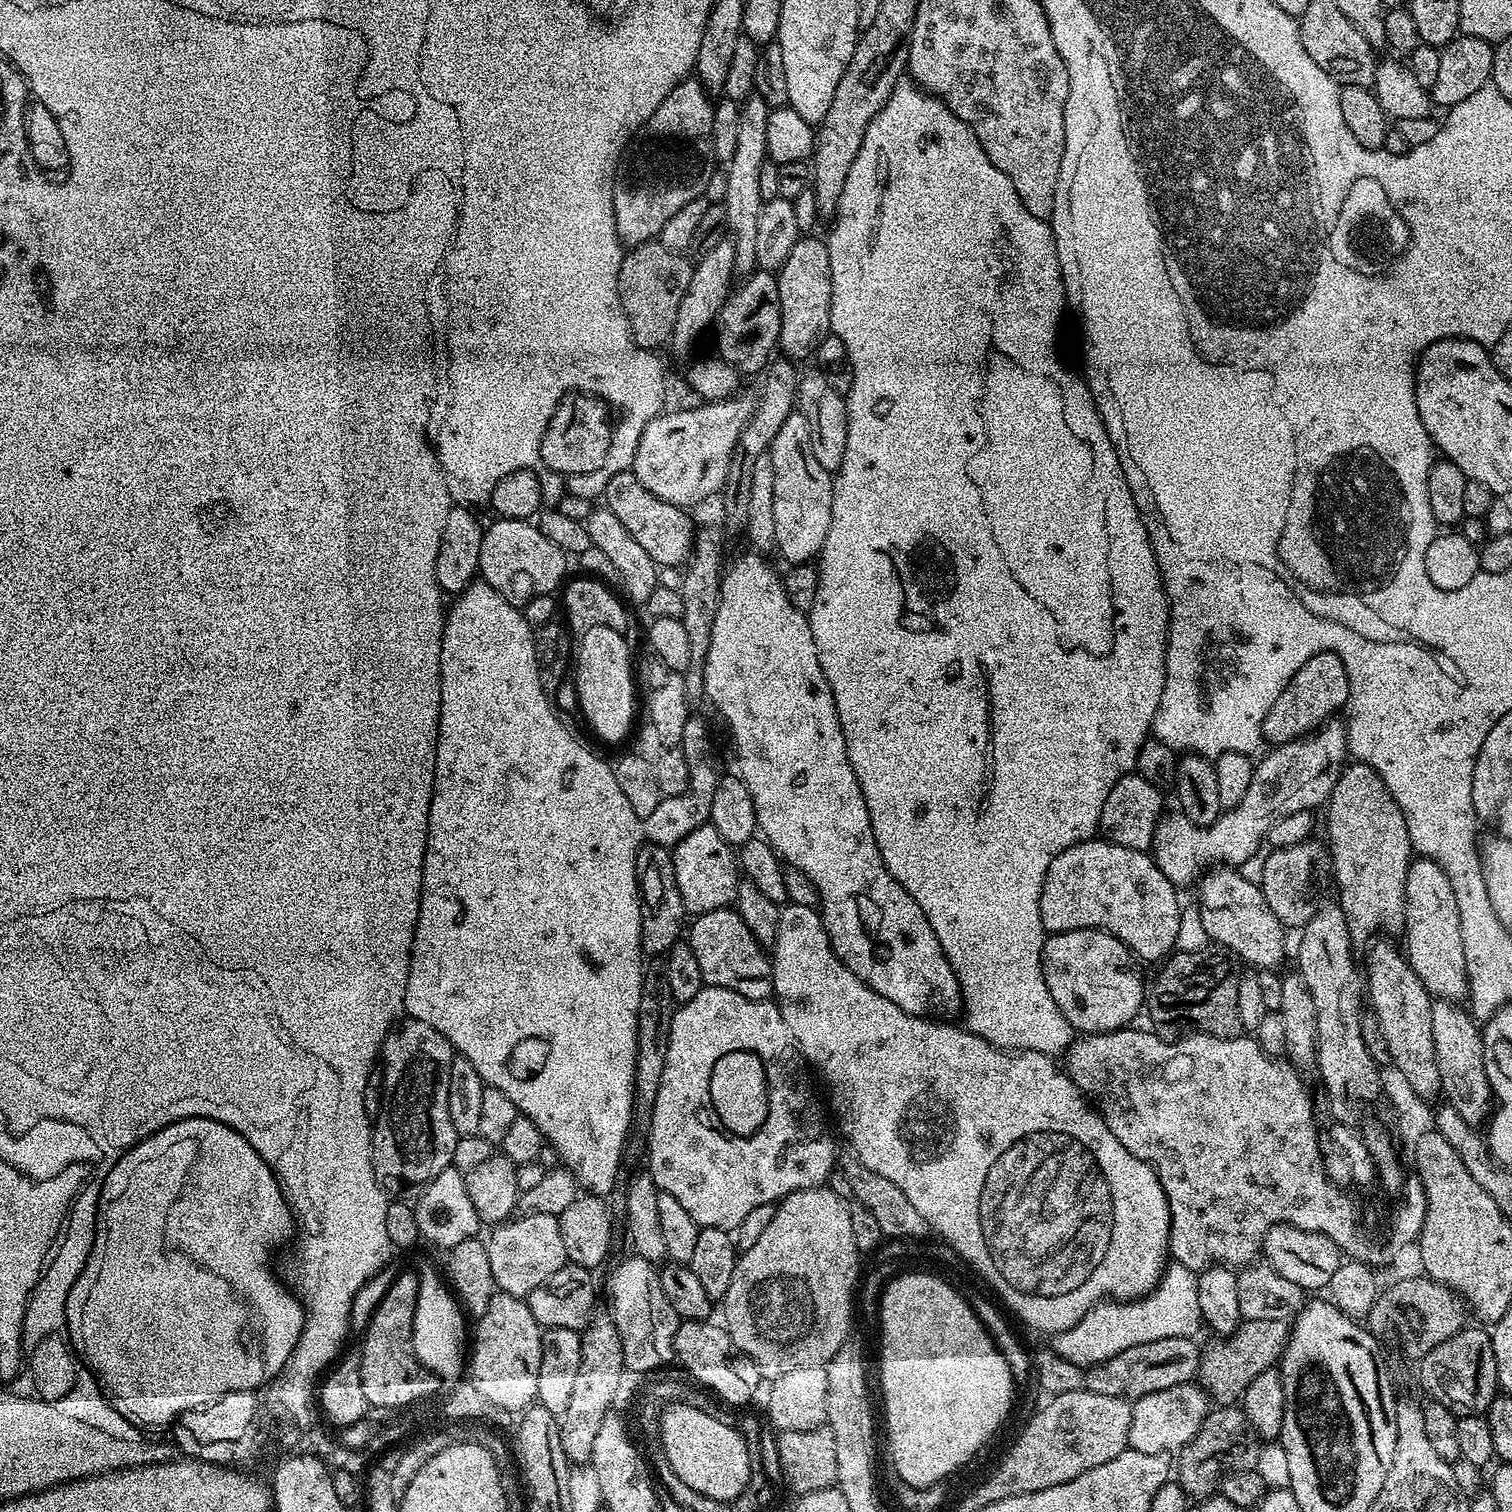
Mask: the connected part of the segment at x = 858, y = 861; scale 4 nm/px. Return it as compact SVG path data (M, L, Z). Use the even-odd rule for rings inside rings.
M747 554L741 560L736 560L732 565L727 565L720 584L720 605L714 619L713 637L710 641L710 650L706 655L705 664L705 692L704 695L710 701L720 707L722 715L728 719L732 727L732 736L736 739L736 756L740 759L738 775L746 782L750 790L750 798L754 802L756 811L756 827L762 833L763 839L776 851L785 865L797 868L814 887L820 891L820 904L818 911L824 925L824 933L828 936L830 946L834 954L846 965L854 975L863 980L868 987L873 988L882 998L890 998L894 1006L906 1010L912 1016L924 1016L925 1014L936 1014L932 1012L948 1012L951 1008L960 1008L962 1004L962 993L960 981L956 979L956 972L945 958L942 946L926 918L922 914L922 906L914 902L914 898L900 885L890 874L890 870L884 864L883 858L878 850L878 842L872 833L870 814L866 810L866 802L862 790L858 786L858 778L850 766L850 758L846 754L846 742L844 731L840 725L840 719L836 714L836 703L832 697L830 686L826 682L826 674L819 668L820 659L816 643L812 637L812 631L808 625L808 617L803 612L794 610L790 606L790 598L786 598L784 581L779 575L772 573L770 565L766 564L761 555Z

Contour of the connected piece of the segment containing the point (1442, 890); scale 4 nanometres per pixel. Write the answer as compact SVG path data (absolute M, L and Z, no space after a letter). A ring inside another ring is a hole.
M1416 858L1408 866L1402 939L1404 939L1403 947L1406 949L1408 965L1412 967L1414 974L1418 974L1429 996L1449 1002L1460 1002L1467 997L1468 971L1466 954L1462 954L1462 926L1458 926L1458 902L1454 902L1454 889L1450 886L1450 878L1446 878L1442 868L1432 860Z

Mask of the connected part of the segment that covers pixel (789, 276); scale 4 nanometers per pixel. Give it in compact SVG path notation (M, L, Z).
M805 235L797 240L794 250L778 270L778 298L780 299L780 343L779 351L793 362L801 362L815 353L816 347L830 334L830 298L832 297L832 275L830 254L823 239Z

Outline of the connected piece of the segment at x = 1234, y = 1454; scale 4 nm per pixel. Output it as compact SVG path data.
M1213 1407L1202 1422L1198 1434L1194 1434L1194 1438L1190 1438L1188 1445L1178 1453L1180 1461L1177 1464L1175 1461L1174 1476L1180 1489L1193 1501L1209 1499L1221 1487L1224 1477L1257 1467L1256 1444L1258 1445L1257 1437L1250 1434L1243 1407Z

